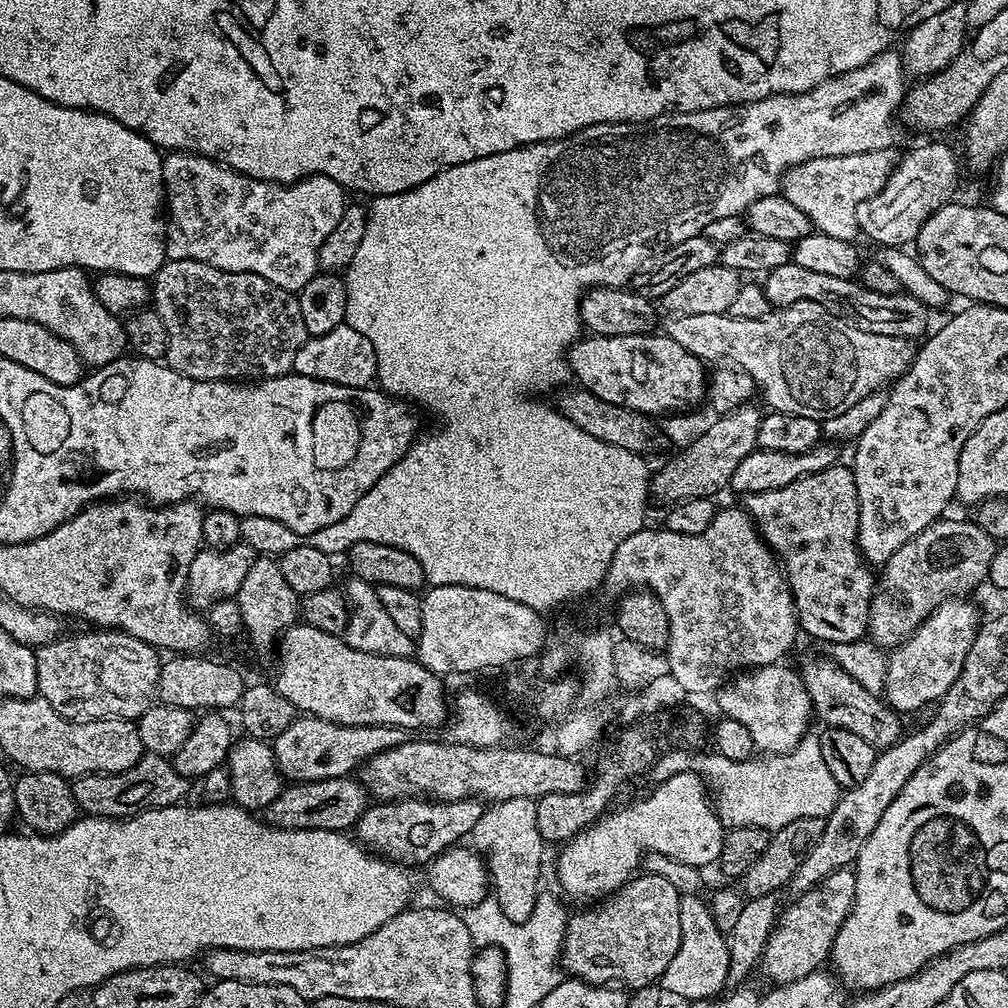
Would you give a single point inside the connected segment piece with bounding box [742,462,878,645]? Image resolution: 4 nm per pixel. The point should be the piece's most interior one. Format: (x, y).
(811, 525)

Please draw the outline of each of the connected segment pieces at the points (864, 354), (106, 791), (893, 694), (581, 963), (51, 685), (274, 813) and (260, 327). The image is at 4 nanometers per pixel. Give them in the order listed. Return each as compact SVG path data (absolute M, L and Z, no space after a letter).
M799 300L787 306L777 307L762 318L734 318L727 314L675 314L667 317L663 331L678 346L690 350L705 362L731 362L756 383L759 395L764 395L767 406L773 412L789 412L802 418L814 418L821 422L834 418L854 406L872 392L879 392L908 371L916 356L917 345L906 336L870 334L857 328L855 323L839 320L835 311L829 310L819 300Z
M145 754L140 760L130 766L125 772L106 772L95 776L78 776L71 781L72 796L76 800L77 809L89 816L106 816L109 818L123 818L126 816L137 816L146 808L169 808L172 804L181 803L188 792L189 777L178 774L174 770L171 759L166 756L153 756Z
M968 598L943 600L914 630L909 640L897 644L888 656L883 699L896 713L916 712L927 700L939 702L962 674L962 662L974 646L982 615Z
M640 874L635 878L623 884L617 892L611 896L601 899L595 906L588 906L585 912L580 912L577 916L573 915L568 921L568 928L564 931L564 947L560 953L560 963L563 971L569 977L585 980L588 984L603 984L605 986L623 986L628 990L645 988L647 984L656 984L660 976L670 965L670 960L674 958L678 952L680 939L682 938L682 929L679 925L679 900L681 893L674 886L670 886L670 882L666 882L666 878L661 876L653 876L651 874Z
M119 630L90 631L94 632L84 632L81 636L67 636L67 634L64 634L55 640L51 640L49 644L41 644L35 649L39 695L44 696L46 702L50 702L50 706L54 706L54 710L58 710L58 714L62 714L68 720L131 720L133 722L139 720L142 713L157 699L156 687L158 686L158 674L162 663L161 653L152 645L147 644L145 640L130 636L127 632Z
M351 775L325 780L305 780L289 783L280 791L280 796L263 809L262 816L273 828L294 830L334 830L344 832L351 829L361 814L370 806L370 797L359 779Z
M165 259L164 265L151 277L150 287L151 303L166 328L166 363L186 378L252 382L257 378L286 376L292 372L294 354L298 354L309 338L299 299L258 274L222 270L197 260Z

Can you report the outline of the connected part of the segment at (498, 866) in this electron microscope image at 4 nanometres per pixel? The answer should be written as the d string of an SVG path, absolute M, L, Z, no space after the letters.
M506 798L489 803L484 809L482 818L474 825L470 837L473 849L486 861L486 867L490 873L490 884L494 889L494 898L500 903L500 909L515 924L527 924L530 914L536 905L536 898L542 891L540 885L540 863L544 860L544 848L546 841L538 830L538 810L536 800L530 798Z

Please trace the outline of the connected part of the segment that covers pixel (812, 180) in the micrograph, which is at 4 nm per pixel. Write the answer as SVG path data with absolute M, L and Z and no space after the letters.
M895 147L882 150L870 150L862 154L846 154L830 158L814 158L789 168L782 177L782 194L806 218L810 218L813 229L822 235L830 235L855 241L860 227L858 226L858 206L866 198L874 198L878 190L886 184L898 163L898 152Z

